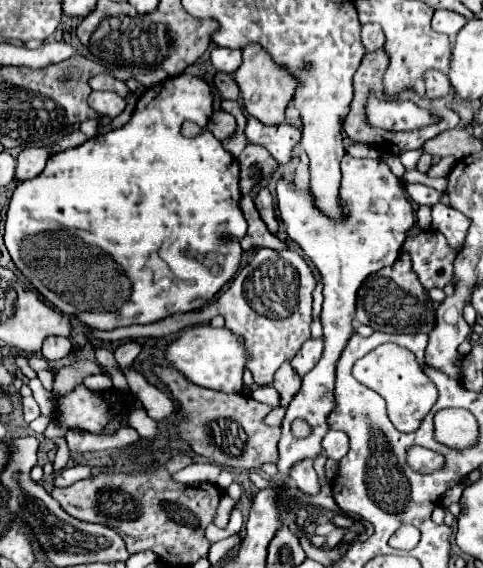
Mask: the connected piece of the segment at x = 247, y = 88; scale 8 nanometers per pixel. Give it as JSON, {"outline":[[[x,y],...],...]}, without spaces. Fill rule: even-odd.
{"outline":[[[252,44],[250,48],[242,50],[242,64],[234,72],[234,80],[240,88],[244,108],[250,116],[254,116],[256,120],[260,120],[266,126],[276,126],[276,124],[284,122],[284,110],[286,110],[288,102],[292,100],[292,94],[298,86],[298,80],[290,78],[290,72],[286,72],[286,68],[276,66],[270,60],[270,56],[266,52],[262,52],[262,48]]]}

